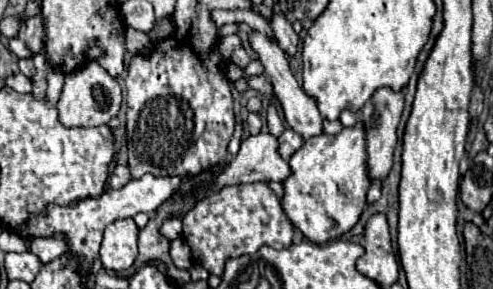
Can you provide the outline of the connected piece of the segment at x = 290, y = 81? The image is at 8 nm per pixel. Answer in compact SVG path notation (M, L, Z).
M253 31L251 33L251 47L255 49L255 53L259 55L263 67L265 67L265 75L269 77L269 81L273 83L273 91L275 91L275 97L279 99L281 107L283 107L283 115L285 115L285 121L289 123L289 127L299 133L303 137L303 141L311 139L311 137L317 137L323 133L323 117L315 105L315 97L307 95L299 83L295 81L291 69L289 69L289 61L283 53L283 49L279 49L279 45L271 39L267 39L265 35L261 35L259 31Z

